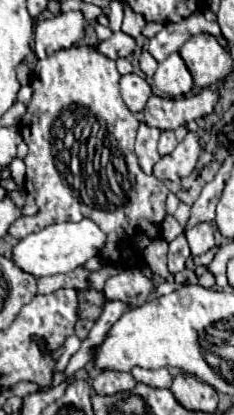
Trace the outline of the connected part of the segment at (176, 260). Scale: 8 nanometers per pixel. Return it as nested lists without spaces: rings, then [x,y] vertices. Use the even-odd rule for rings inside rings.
[[[176,237],[174,241],[168,243],[168,269],[172,273],[184,271],[188,259],[190,259],[190,247],[184,237]]]

